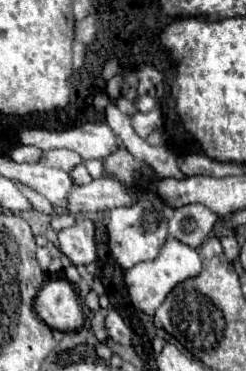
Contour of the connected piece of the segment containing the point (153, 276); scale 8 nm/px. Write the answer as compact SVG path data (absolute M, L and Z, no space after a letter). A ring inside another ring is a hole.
M167 239L165 247L161 249L161 255L157 259L147 261L147 263L139 263L133 269L125 271L125 285L127 285L127 291L129 291L133 305L137 309L141 309L143 313L153 315L177 283L181 283L189 277L195 277L199 273L201 273L199 251L195 251L183 243L177 243L175 239Z

